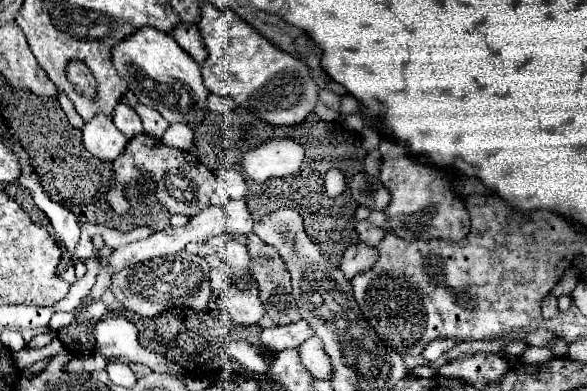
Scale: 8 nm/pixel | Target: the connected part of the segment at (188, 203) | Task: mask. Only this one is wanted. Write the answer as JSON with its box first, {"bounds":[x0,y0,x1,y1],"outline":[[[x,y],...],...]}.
{"bounds":[106,134,216,218],"outline":[[[140,134],[128,142],[128,146],[120,154],[118,162],[114,162],[114,182],[106,194],[106,202],[118,214],[128,214],[132,210],[130,200],[126,196],[128,186],[132,182],[142,184],[142,182],[150,180],[156,200],[170,214],[182,214],[182,216],[192,218],[210,206],[210,194],[216,190],[216,176],[206,166],[200,170],[200,166],[202,164],[192,154],[170,148],[170,146],[162,144],[158,138]]]}

